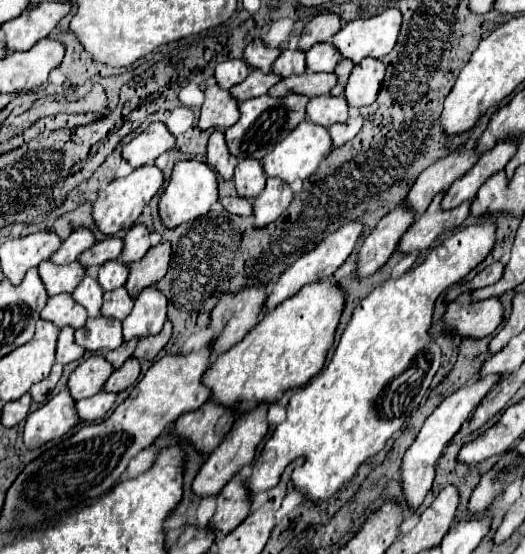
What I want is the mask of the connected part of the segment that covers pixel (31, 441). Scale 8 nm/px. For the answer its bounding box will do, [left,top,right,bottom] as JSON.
[24,391,78,449]

